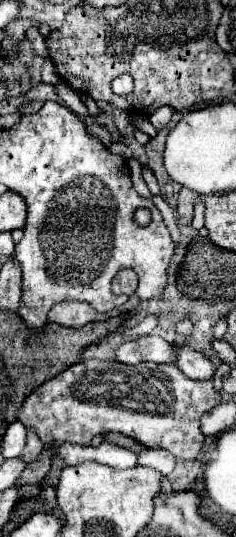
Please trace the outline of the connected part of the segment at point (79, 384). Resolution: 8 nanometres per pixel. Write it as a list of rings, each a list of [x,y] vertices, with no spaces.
[[[82,360],[66,368],[56,378],[48,380],[46,384],[38,386],[20,408],[18,420],[24,422],[26,428],[34,430],[44,444],[42,456],[56,456],[60,446],[70,442],[78,446],[90,446],[90,440],[94,436],[106,434],[106,432],[120,432],[142,446],[150,450],[166,450],[178,460],[196,460],[198,454],[204,448],[206,436],[200,430],[200,418],[204,412],[210,410],[210,406],[216,406],[220,402],[220,394],[212,386],[210,380],[198,382],[184,372],[180,372],[176,366],[170,364],[156,364],[156,362],[142,362],[136,366],[128,366],[116,360],[102,362],[102,360]]]

